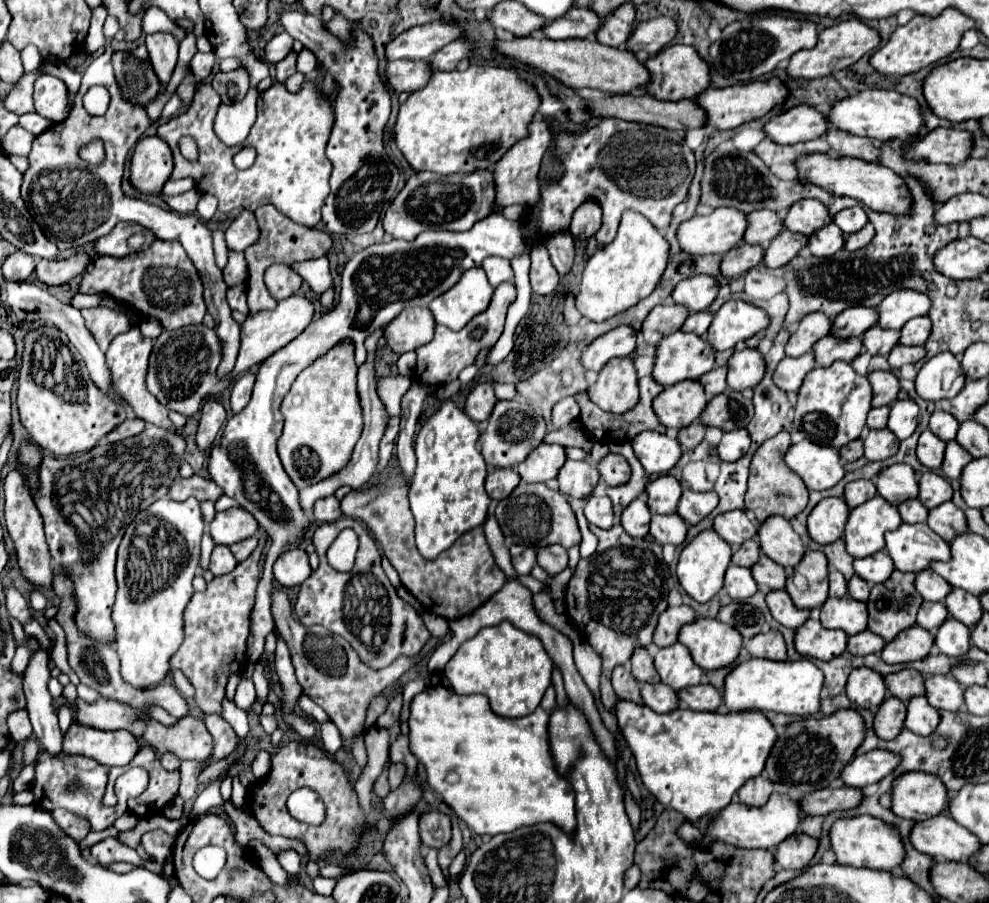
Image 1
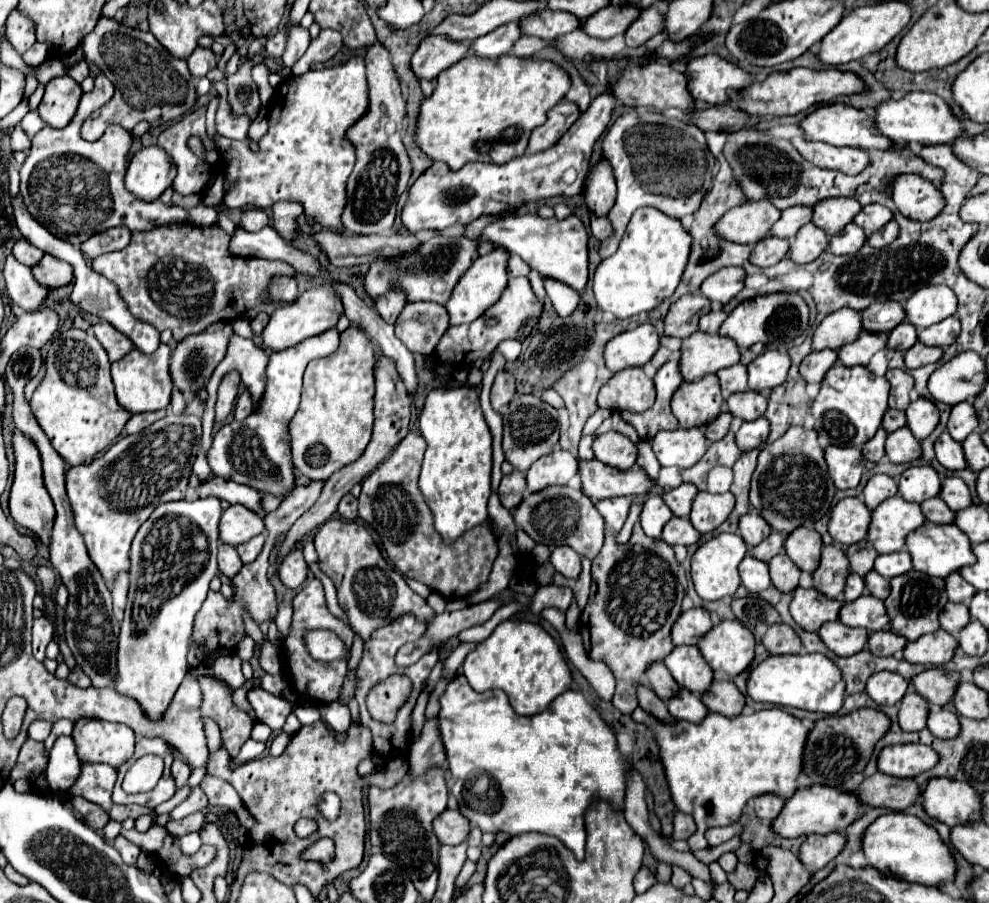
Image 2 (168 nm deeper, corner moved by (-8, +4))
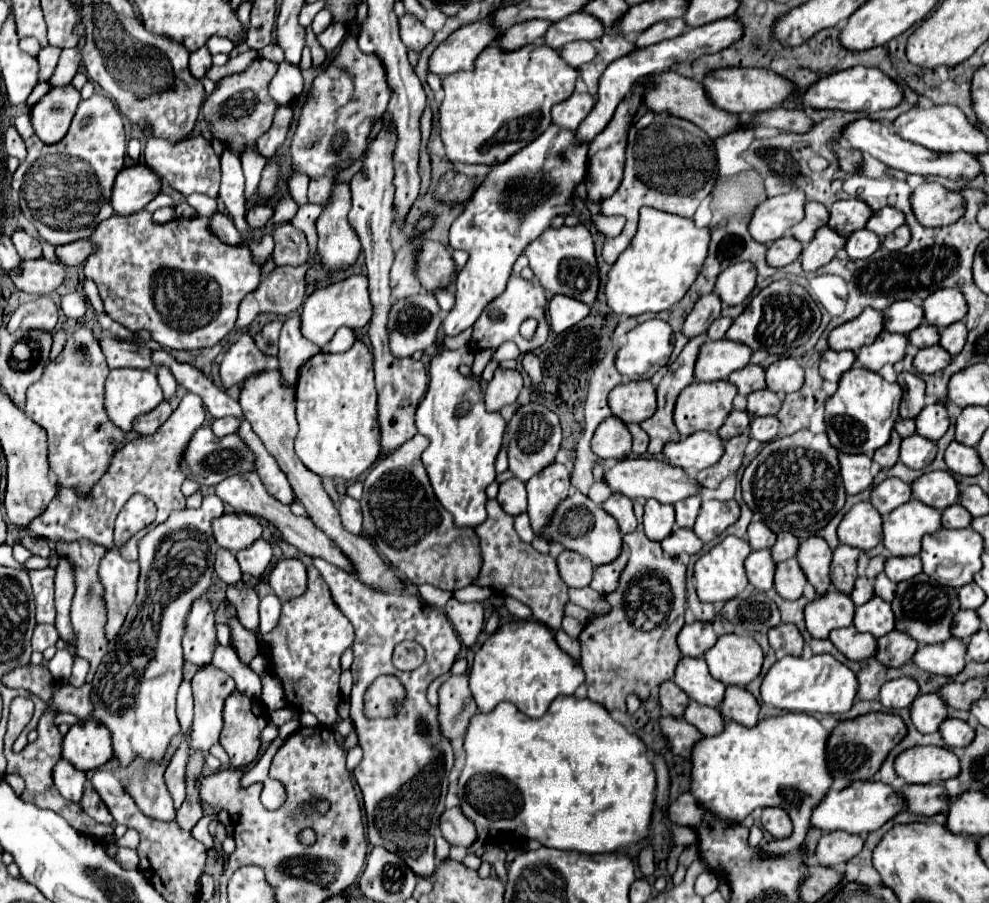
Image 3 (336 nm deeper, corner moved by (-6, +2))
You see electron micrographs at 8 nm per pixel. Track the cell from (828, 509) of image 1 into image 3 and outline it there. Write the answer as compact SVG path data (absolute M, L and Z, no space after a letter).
M870 501L854 505L838 525L838 539L862 551L876 547L882 541L882 515Z

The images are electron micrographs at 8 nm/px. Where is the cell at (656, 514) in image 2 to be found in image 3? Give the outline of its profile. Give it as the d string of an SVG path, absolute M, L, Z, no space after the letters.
M648 499L644 505L644 531L650 539L662 541L674 529L674 505L658 503L656 499Z

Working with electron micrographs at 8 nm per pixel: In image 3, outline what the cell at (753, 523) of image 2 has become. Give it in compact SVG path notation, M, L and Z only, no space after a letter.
M754 521L748 527L748 543L752 549L770 549L776 543L776 535L762 521Z

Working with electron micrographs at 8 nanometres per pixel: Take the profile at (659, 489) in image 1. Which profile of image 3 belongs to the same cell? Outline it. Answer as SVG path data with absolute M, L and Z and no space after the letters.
M690 497L690 499L684 499L682 503L676 503L676 523L678 527L686 527L686 529L692 529L694 523L696 523L696 517L698 517L698 511L700 511L700 497Z

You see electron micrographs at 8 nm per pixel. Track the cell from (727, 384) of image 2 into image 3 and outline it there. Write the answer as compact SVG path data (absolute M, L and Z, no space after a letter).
M748 363L742 371L734 371L734 375L730 375L730 381L738 387L740 395L750 395L766 387L766 373L764 367Z

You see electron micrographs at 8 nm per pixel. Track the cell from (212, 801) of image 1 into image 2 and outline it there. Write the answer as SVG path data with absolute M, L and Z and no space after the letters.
M248 739L248 741L244 743L244 747L240 749L240 753L232 759L232 767L238 767L238 765L246 763L248 759L256 759L256 757L260 757L260 755L264 753L264 749L266 749L266 743L256 743L256 741Z

